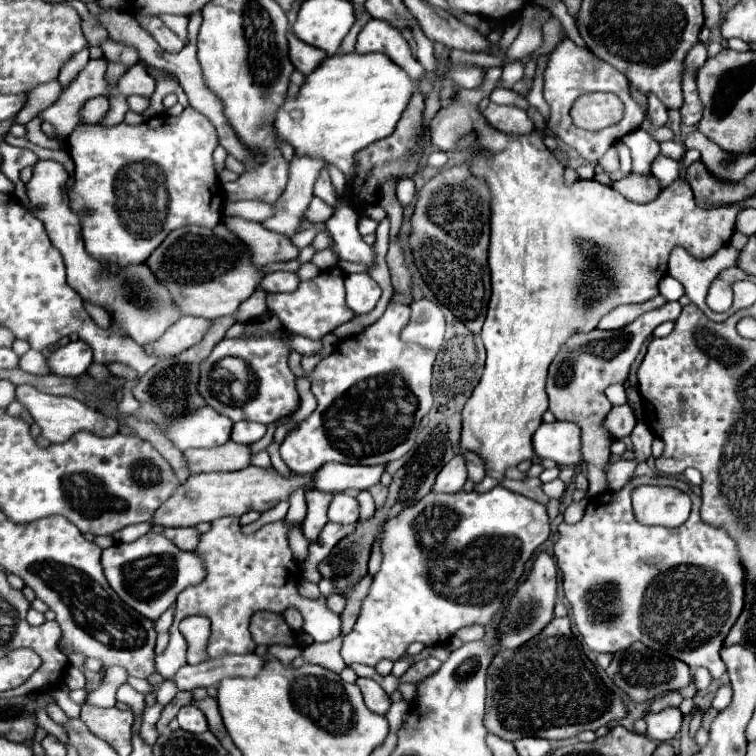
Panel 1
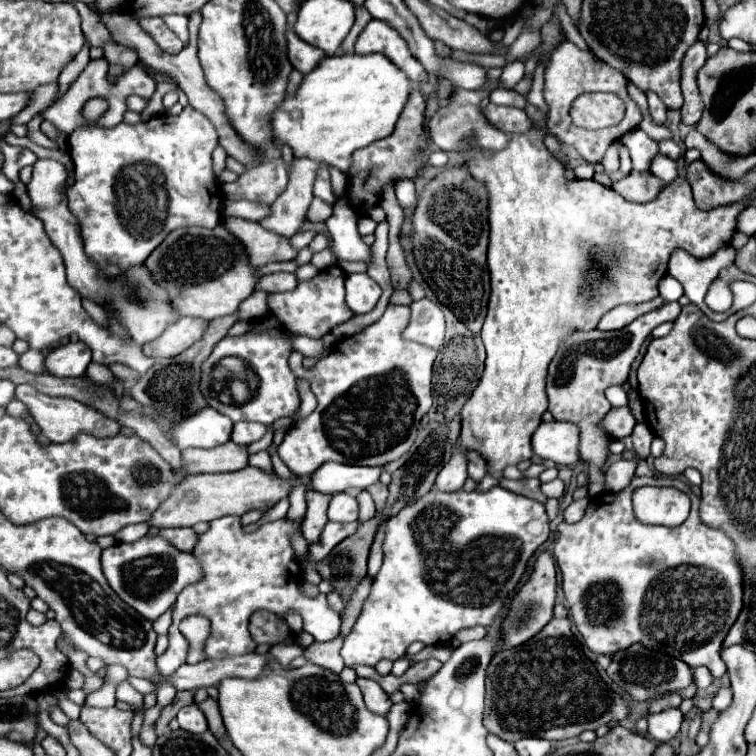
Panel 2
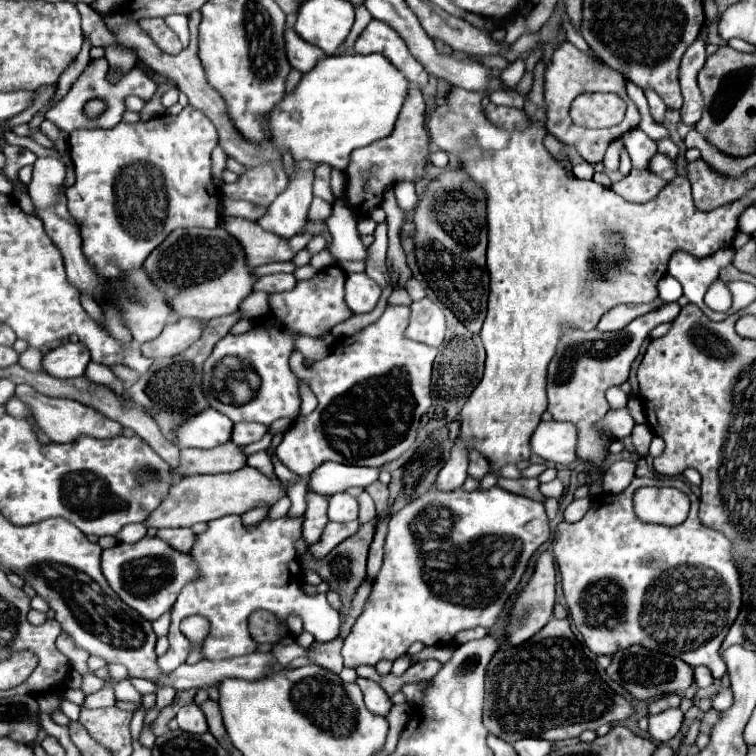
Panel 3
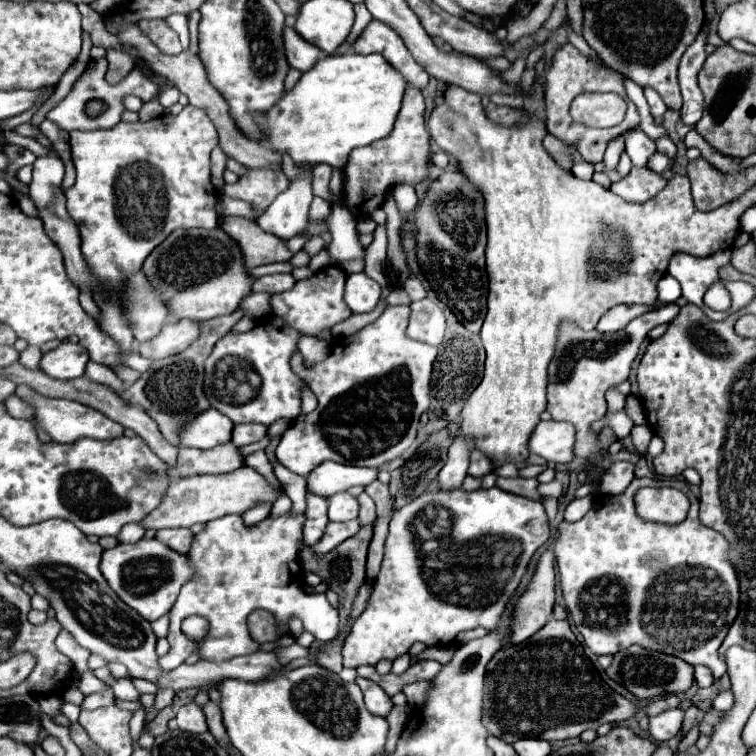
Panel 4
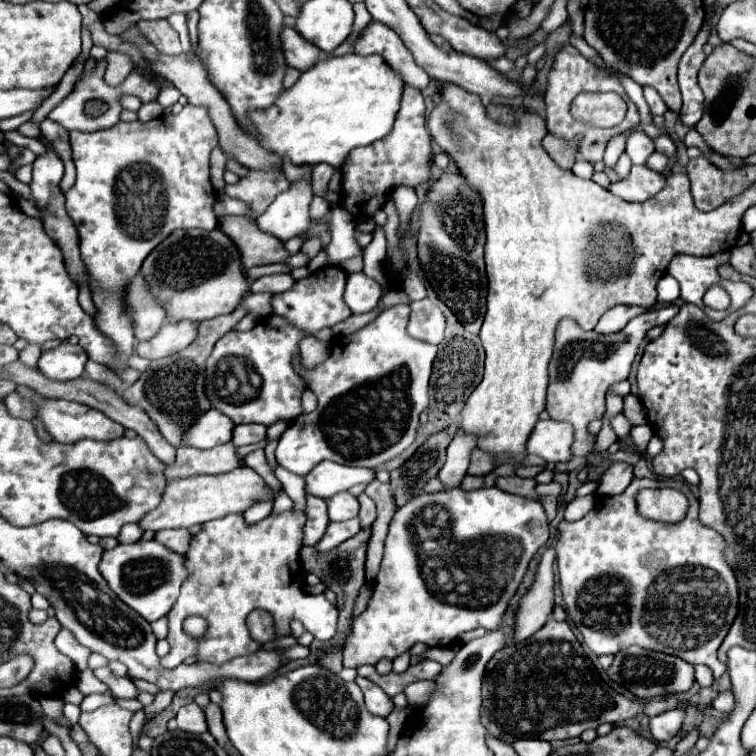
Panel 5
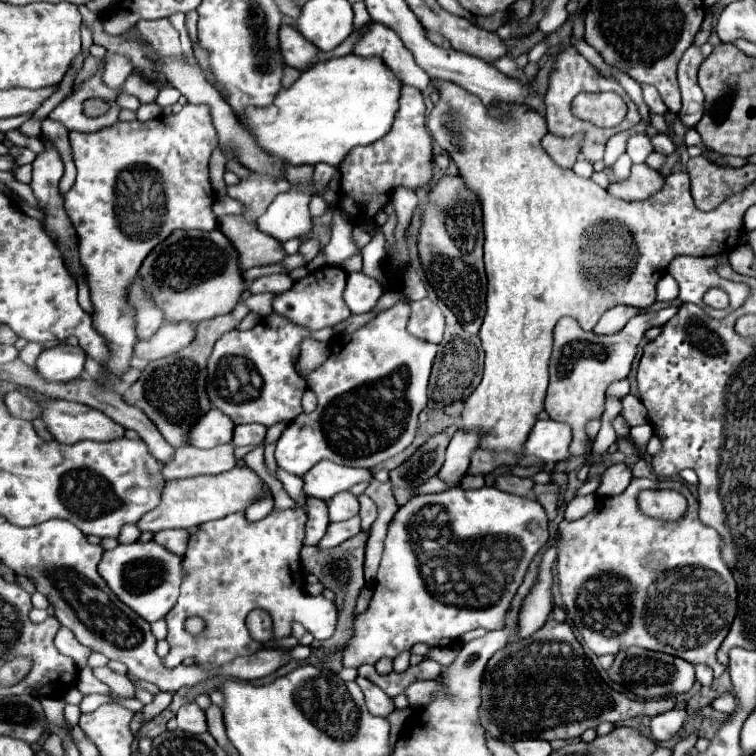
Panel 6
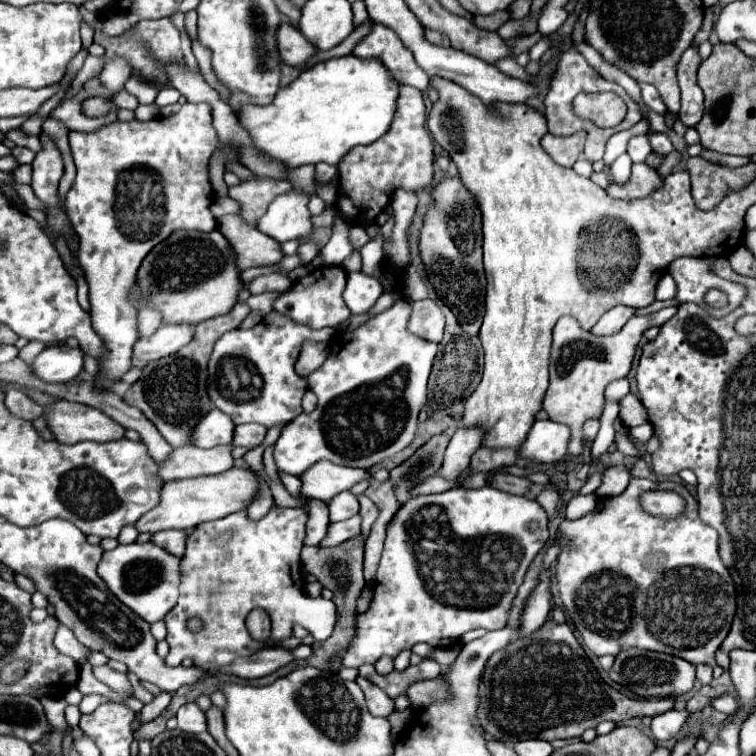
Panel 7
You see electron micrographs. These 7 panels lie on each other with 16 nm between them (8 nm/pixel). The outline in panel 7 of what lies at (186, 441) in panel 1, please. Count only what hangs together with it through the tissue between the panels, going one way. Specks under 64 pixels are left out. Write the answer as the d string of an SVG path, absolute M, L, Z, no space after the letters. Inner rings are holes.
M214 408L212 412L208 412L208 416L204 416L204 420L200 420L200 424L196 428L194 444L198 448L228 446L228 444L232 444L232 436L234 436L232 418L226 416L224 412L220 412L218 408Z

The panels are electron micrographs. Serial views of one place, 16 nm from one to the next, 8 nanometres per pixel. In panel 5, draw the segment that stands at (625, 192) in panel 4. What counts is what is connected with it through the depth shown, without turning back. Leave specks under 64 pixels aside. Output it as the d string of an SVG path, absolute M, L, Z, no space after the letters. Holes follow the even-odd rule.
M632 166L632 172L626 180L610 184L610 192L614 196L620 196L630 202L648 200L658 192L658 188L664 186L664 176L650 170L648 166Z

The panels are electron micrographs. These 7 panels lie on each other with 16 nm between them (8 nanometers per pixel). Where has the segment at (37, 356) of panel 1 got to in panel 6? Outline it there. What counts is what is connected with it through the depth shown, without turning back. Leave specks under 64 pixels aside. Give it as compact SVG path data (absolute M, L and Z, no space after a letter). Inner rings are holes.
M28 342L28 344L20 350L20 360L24 360L28 366L34 364L36 356L38 356L38 344L36 344L36 342Z

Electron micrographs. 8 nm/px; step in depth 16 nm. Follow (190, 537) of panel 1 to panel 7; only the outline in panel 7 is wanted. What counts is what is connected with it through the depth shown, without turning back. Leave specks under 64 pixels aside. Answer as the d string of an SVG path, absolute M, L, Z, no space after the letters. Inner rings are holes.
M164 530L164 532L156 532L150 538L152 544L164 548L168 554L172 556L182 556L184 554L184 544L186 544L186 534L184 530Z

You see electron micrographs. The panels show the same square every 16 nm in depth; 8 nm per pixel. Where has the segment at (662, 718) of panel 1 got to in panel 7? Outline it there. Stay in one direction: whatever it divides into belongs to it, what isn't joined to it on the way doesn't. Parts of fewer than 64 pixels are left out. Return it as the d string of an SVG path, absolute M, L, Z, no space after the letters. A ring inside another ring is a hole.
M668 710L668 712L660 714L660 716L654 716L652 724L650 724L652 736L656 740L676 738L682 732L688 716L690 716L688 710Z

